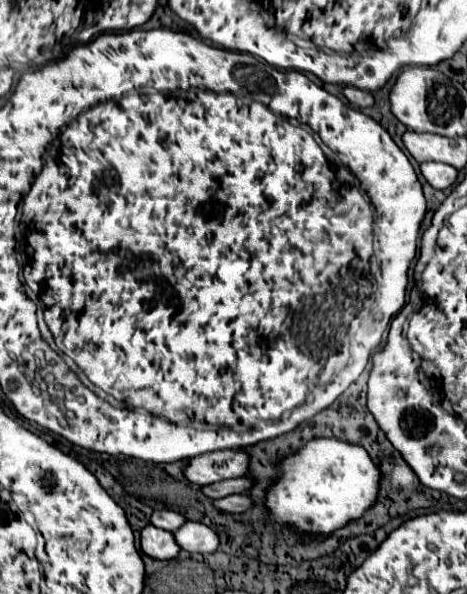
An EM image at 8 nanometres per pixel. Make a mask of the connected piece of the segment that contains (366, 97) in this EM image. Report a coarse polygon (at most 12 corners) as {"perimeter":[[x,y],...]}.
{"perimeter":[[344,86],[342,94],[360,108],[372,106],[370,92]]}

